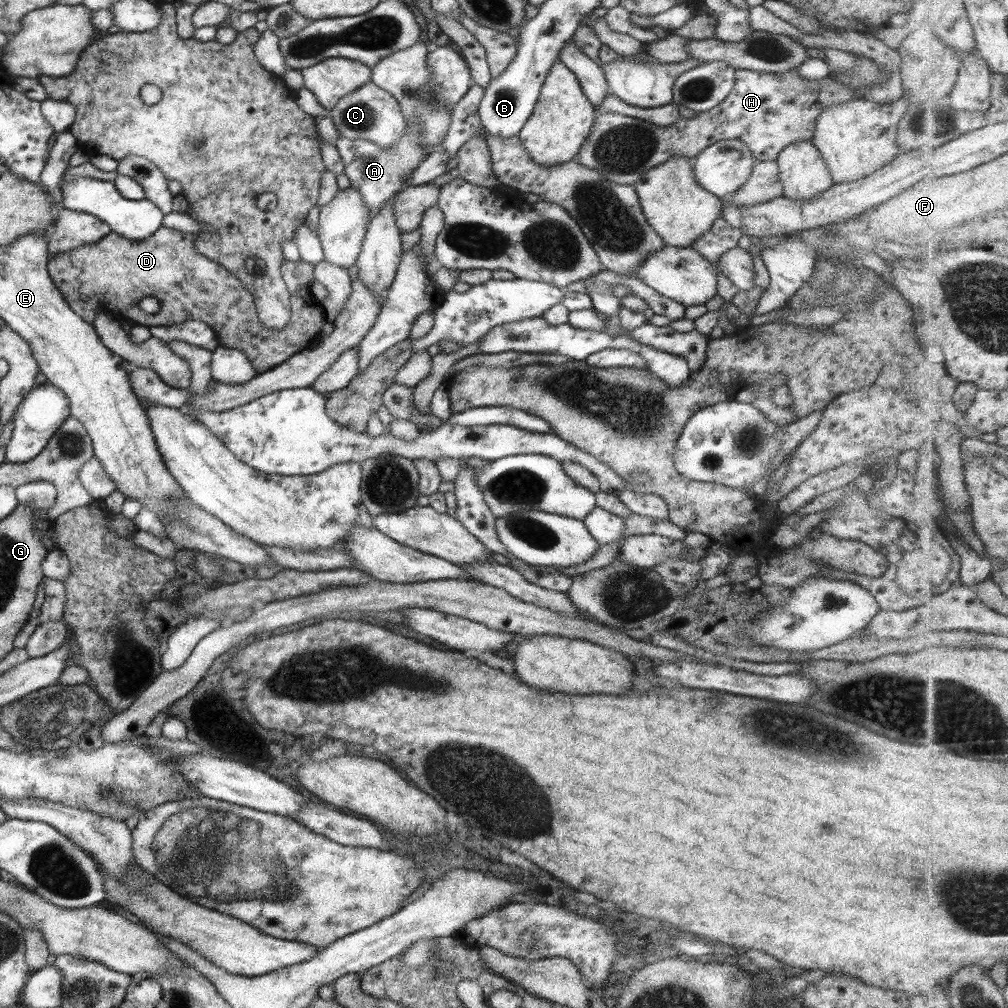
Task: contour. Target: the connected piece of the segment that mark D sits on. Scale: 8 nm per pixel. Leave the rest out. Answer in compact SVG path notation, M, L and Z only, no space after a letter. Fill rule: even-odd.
M163 226L140 241L130 241L114 232L109 232L93 244L84 244L73 250L51 256L46 266L51 283L62 294L68 307L79 315L83 322L92 325L94 312L97 309L105 309L119 323L131 322L133 325L147 328L172 326L191 320L202 321L215 333L217 346L242 352L257 373L276 367L299 351L309 348L321 332L321 325L326 321L320 303L310 293L309 287L313 281L311 264L303 260L281 262L280 274L289 293L290 317L281 331L267 329L261 326L259 318L256 318L252 295L242 285L226 280L217 263L208 260L194 249L194 234L171 230ZM145 297L151 297L157 301L159 310L156 313L148 314L139 309L137 304Z

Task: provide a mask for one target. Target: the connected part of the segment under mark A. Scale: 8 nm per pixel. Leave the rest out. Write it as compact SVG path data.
M410 116L408 120L405 120L406 128L402 137L392 146L386 146L386 148L379 148L376 144L369 142L368 140L349 140L343 137L337 137L334 140L334 147L337 149L339 158L343 163L343 174L347 176L350 185L356 188L356 191L361 195L364 203L368 206L371 216L374 212L386 201L391 195L395 196L401 188L405 187L404 176L409 172L413 172L414 168L419 164L420 160L420 118L418 116Z

